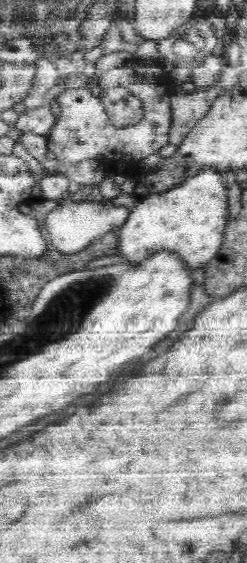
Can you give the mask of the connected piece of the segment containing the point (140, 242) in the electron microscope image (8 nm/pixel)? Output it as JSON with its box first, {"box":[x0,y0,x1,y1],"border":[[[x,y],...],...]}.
{"box":[119,164,231,270],"border":[[[210,164],[171,188],[162,193],[150,193],[137,201],[120,229],[119,253],[127,261],[137,262],[153,251],[175,249],[190,262],[192,270],[196,270],[206,265],[222,245],[231,220],[226,175],[218,164]]]}

